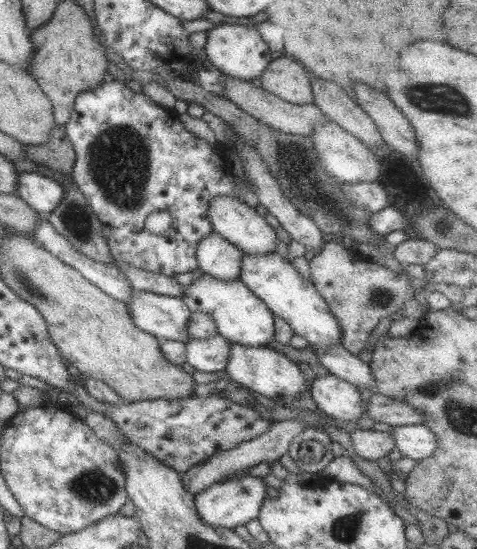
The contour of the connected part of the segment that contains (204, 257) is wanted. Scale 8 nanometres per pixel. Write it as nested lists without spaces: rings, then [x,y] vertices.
[[[208,233],[200,243],[196,243],[197,268],[216,279],[236,279],[242,254],[216,233]]]

